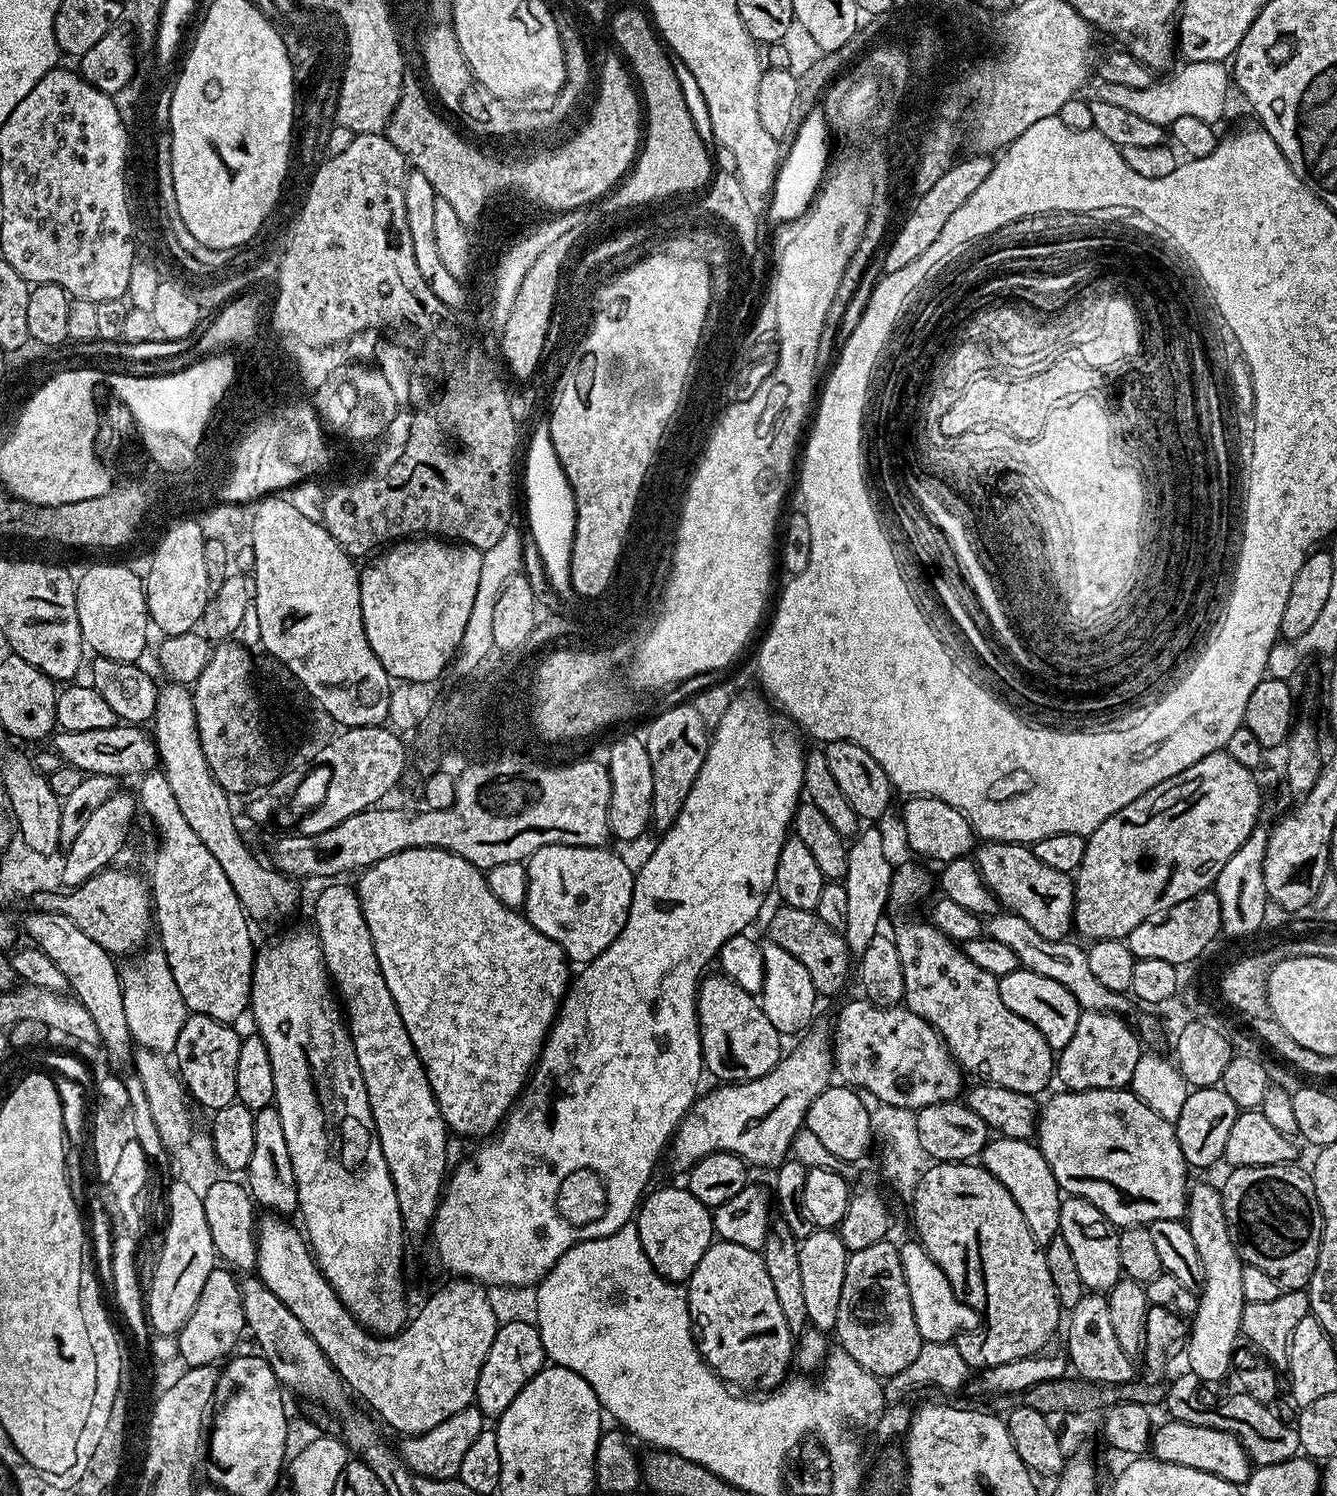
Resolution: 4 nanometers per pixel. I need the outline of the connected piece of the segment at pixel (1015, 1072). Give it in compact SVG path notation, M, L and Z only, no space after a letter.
M927 919L900 920L890 935L898 946L898 958L902 958L903 1003L943 1038L961 1069L965 1073L973 1072L975 1079L985 1084L997 1084L1006 1090L1014 1090L1020 1096L1039 1097L1040 1091L1054 1080L1054 1050L1046 1038L1026 1022L1026 1018L1014 1014L1014 1010L1002 1002L999 979L994 974L986 974L982 966L970 962L963 947Z

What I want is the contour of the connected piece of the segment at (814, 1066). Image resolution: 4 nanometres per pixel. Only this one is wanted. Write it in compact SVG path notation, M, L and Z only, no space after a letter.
M813 1026L796 1042L796 1049L762 1078L728 1082L697 1099L672 1135L670 1156L672 1152L674 1171L687 1173L712 1152L732 1152L744 1157L749 1165L769 1170L779 1168L789 1159L792 1143L805 1127L810 1104L834 1080L829 1029Z

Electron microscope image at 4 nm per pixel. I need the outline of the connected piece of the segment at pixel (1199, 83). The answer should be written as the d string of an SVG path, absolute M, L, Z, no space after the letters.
M1221 61L1214 62L1186 62L1183 67L1171 78L1170 81L1153 82L1148 87L1142 89L1131 89L1128 86L1115 85L1114 83L1099 83L1098 90L1094 92L1095 97L1098 97L1104 102L1119 106L1153 124L1158 124L1168 128L1174 120L1183 116L1194 116L1199 120L1215 125L1217 119L1223 114L1226 108L1226 100L1228 98L1228 90L1231 91L1232 80L1229 69L1225 63Z

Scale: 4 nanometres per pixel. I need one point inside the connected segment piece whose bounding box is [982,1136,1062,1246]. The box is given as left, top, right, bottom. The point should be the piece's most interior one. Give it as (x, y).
(1020, 1166)

